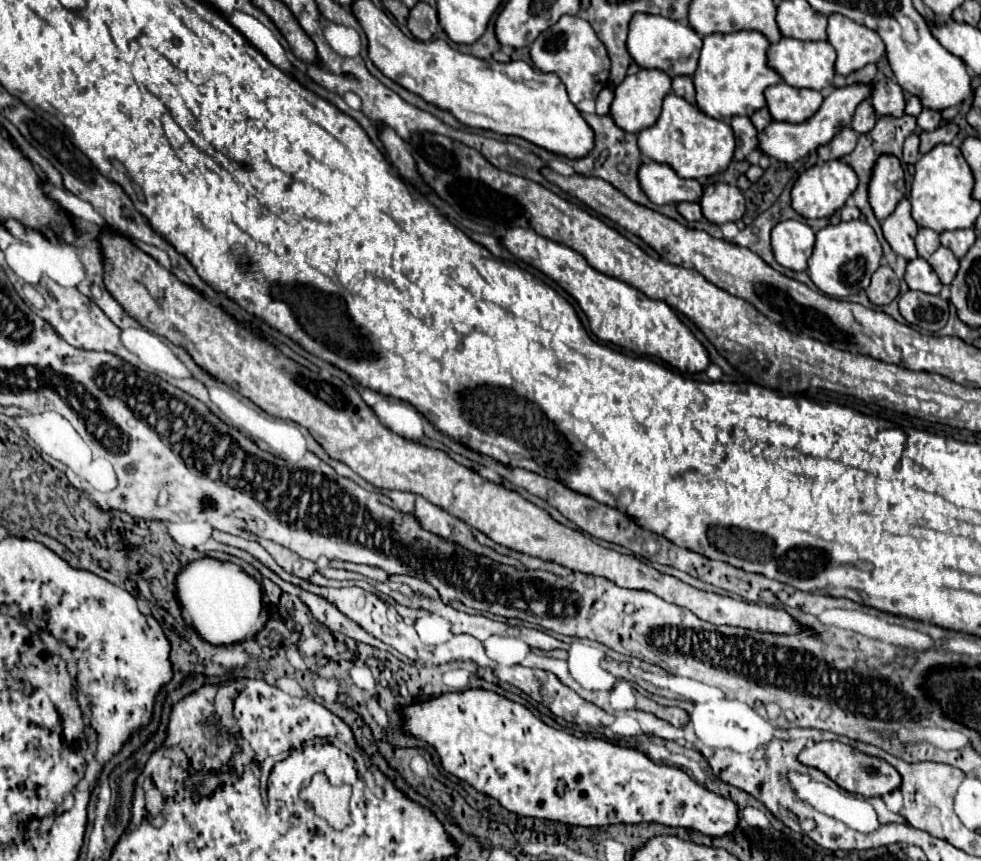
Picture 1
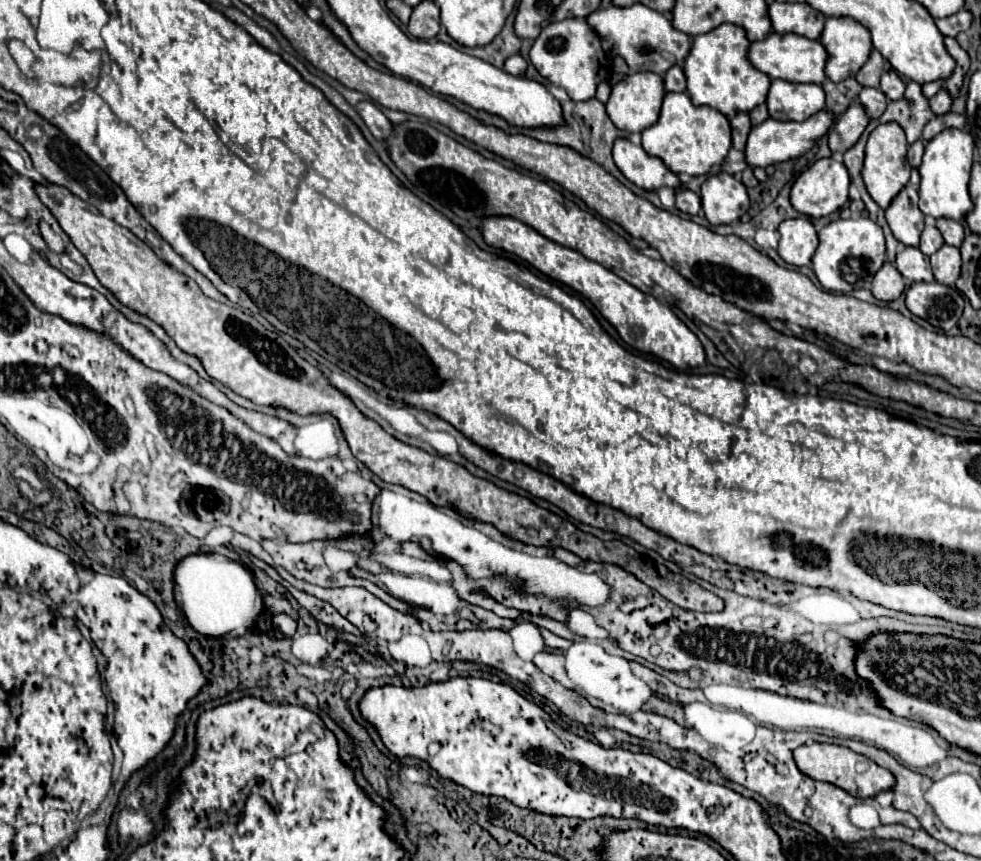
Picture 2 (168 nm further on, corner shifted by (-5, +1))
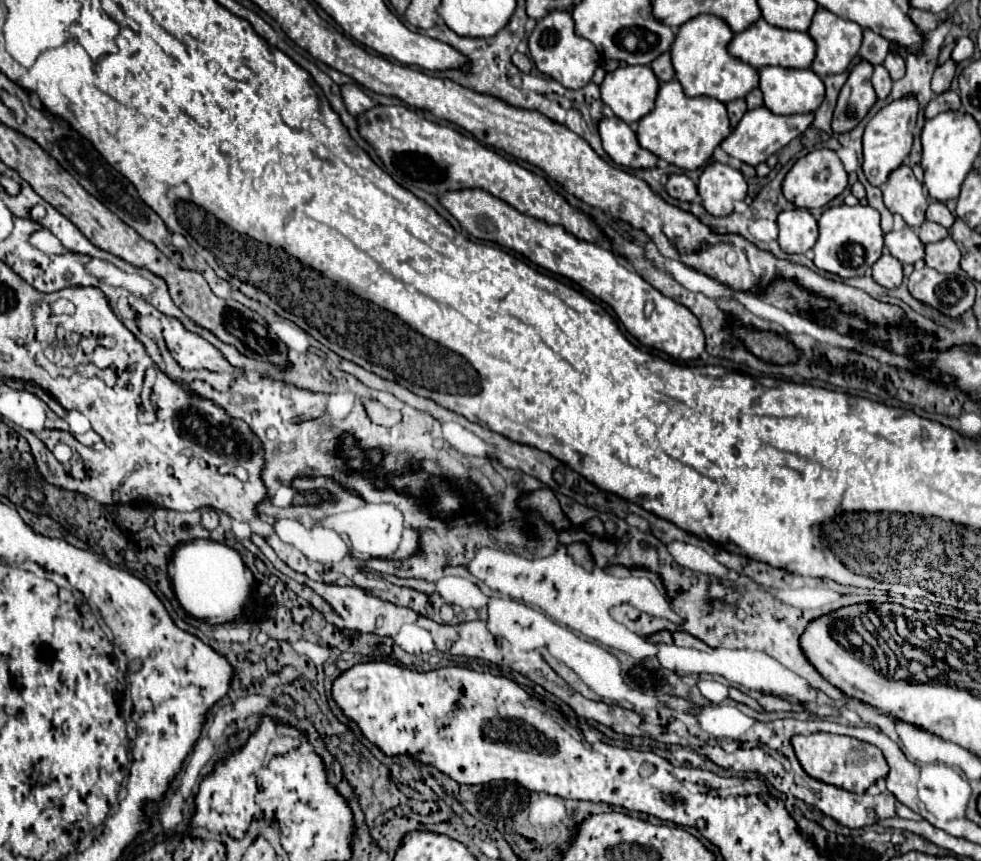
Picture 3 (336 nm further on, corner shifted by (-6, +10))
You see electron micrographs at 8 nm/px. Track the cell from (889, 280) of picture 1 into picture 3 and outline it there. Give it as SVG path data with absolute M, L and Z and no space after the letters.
M884 253L872 267L872 277L886 289L896 289L902 283L902 265L890 253Z

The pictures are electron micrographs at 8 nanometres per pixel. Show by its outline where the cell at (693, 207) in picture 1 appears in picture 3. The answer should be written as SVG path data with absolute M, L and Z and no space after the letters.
M670 175L666 183L666 191L670 197L678 201L694 201L698 195L696 183L686 175Z

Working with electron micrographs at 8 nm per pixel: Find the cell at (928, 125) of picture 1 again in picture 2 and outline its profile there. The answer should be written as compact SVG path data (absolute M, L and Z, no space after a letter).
M941 88L941 90L929 100L931 110L933 110L935 114L945 114L945 112L949 112L949 110L951 110L951 102L953 102L953 100L951 100L947 88Z

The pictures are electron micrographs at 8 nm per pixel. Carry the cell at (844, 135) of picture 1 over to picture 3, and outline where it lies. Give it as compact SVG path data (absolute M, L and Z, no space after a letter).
M860 61L852 71L848 81L844 83L838 105L834 109L834 119L832 119L832 131L836 135L852 131L870 111L870 107L876 103L876 93L870 85L874 67L866 61Z

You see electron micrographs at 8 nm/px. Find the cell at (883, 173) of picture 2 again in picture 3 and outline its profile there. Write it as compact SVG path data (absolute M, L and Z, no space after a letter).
M902 97L902 101L892 101L884 109L880 109L866 125L862 169L864 169L866 179L874 187L882 187L888 181L890 173L896 171L900 165L904 165L904 161L908 159L910 149L912 149L916 115L918 115L918 101L914 101L914 97Z

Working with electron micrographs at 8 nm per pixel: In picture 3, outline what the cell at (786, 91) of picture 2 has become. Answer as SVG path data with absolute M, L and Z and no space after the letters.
M762 67L760 69L760 91L764 93L764 105L776 115L812 113L824 101L824 83L812 69L784 69L784 67Z

